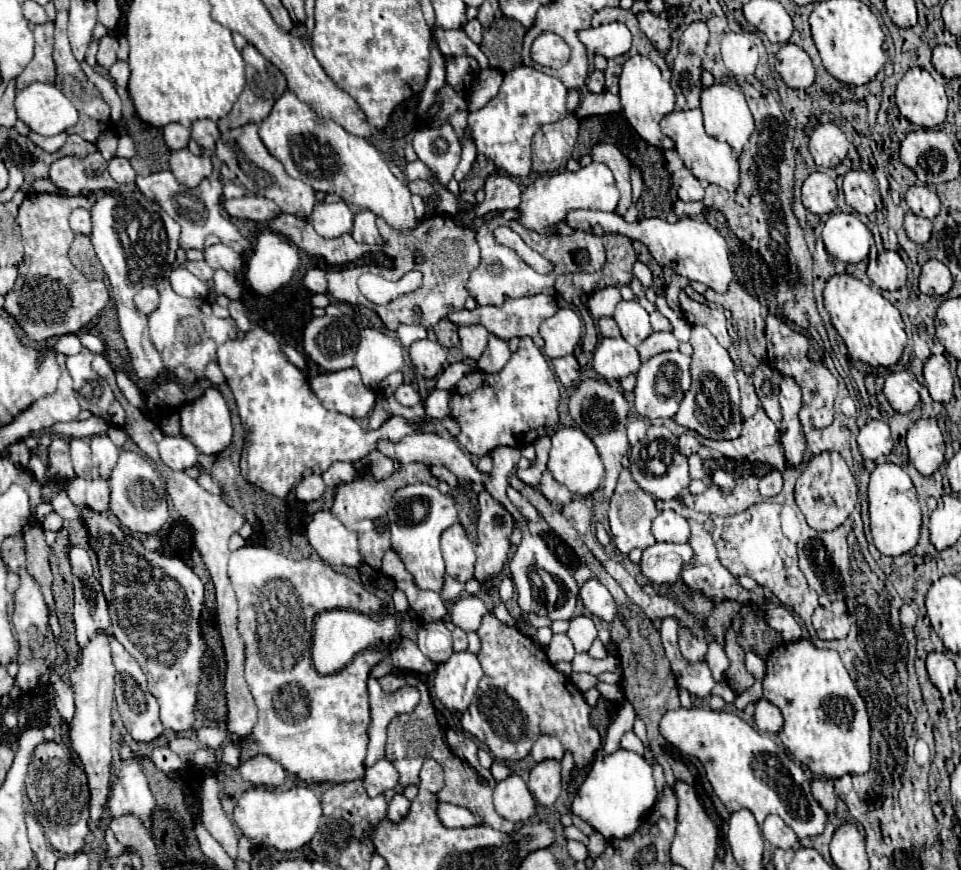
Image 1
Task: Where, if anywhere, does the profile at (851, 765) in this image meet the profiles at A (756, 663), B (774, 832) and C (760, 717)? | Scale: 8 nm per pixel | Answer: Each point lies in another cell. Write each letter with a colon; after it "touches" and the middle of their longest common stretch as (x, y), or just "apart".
A: touches (765, 670)
B: apart
C: touches (779, 710)

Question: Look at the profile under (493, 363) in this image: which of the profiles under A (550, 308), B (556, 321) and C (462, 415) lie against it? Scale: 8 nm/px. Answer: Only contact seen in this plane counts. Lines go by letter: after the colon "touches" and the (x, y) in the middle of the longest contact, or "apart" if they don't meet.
A: touches (498, 337)
B: apart
C: touches (497, 371)

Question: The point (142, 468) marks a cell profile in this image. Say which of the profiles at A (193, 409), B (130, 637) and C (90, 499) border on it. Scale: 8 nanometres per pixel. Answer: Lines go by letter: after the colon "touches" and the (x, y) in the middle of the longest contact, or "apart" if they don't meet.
A: apart
B: touches (118, 523)
C: touches (110, 495)

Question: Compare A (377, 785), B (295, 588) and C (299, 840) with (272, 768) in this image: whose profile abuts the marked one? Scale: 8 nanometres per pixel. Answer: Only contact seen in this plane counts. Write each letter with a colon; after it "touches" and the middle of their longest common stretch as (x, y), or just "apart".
A: apart
B: touches (269, 758)
C: touches (268, 786)

